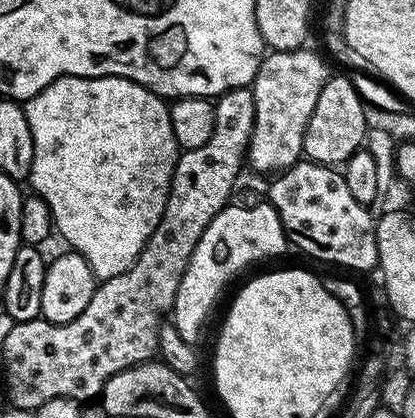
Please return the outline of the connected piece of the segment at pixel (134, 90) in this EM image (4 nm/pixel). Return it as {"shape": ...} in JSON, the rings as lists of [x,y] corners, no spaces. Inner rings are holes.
{"shape":[[[62,75],[57,77],[41,93],[37,93],[31,99],[22,104],[23,112],[29,123],[29,133],[33,135],[33,169],[29,180],[30,190],[49,205],[51,221],[57,235],[67,242],[66,246],[72,251],[76,251],[93,269],[96,280],[102,281],[109,277],[117,277],[117,273],[125,273],[133,261],[141,253],[141,249],[149,241],[153,229],[157,229],[157,221],[165,213],[165,201],[169,197],[171,188],[171,178],[175,172],[175,163],[179,160],[180,150],[177,141],[173,137],[173,125],[169,121],[171,112],[168,100],[162,95],[155,95],[149,89],[137,85],[133,81],[123,79],[120,75],[106,75],[90,79],[89,77],[73,77],[72,75]]]}

